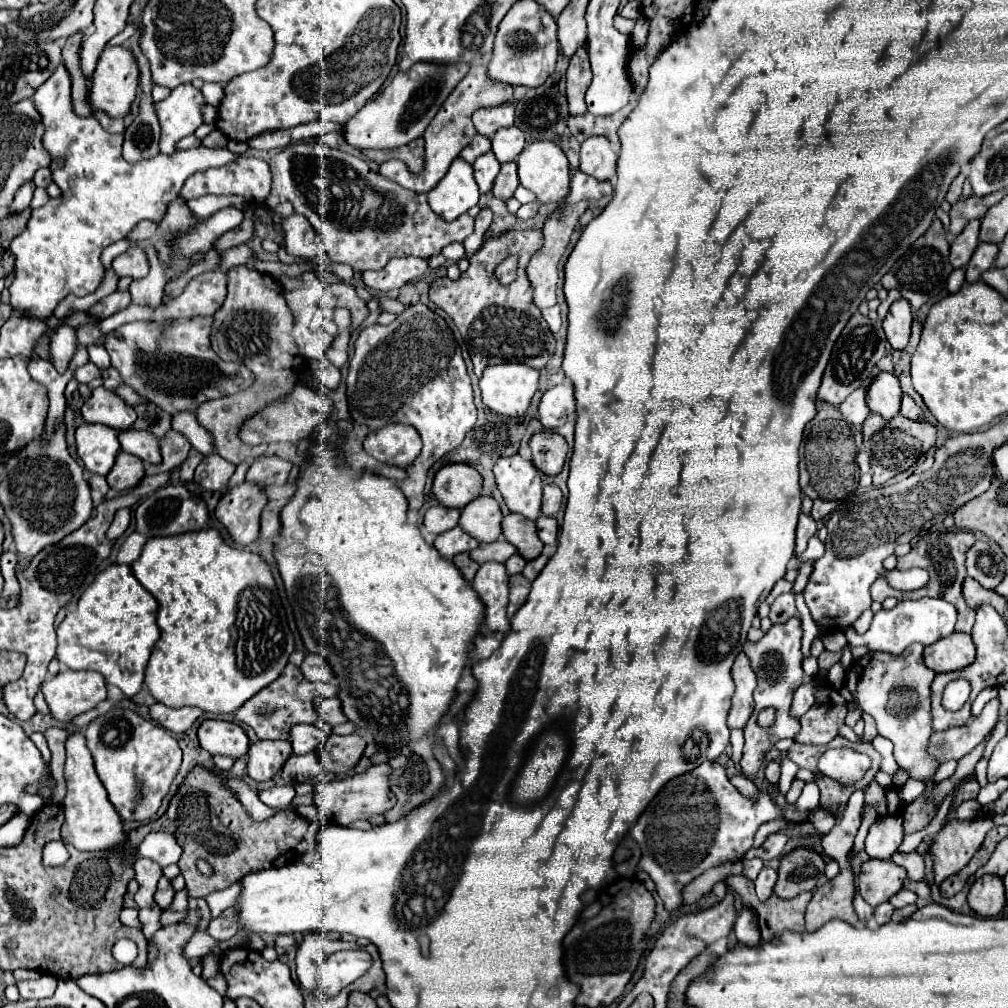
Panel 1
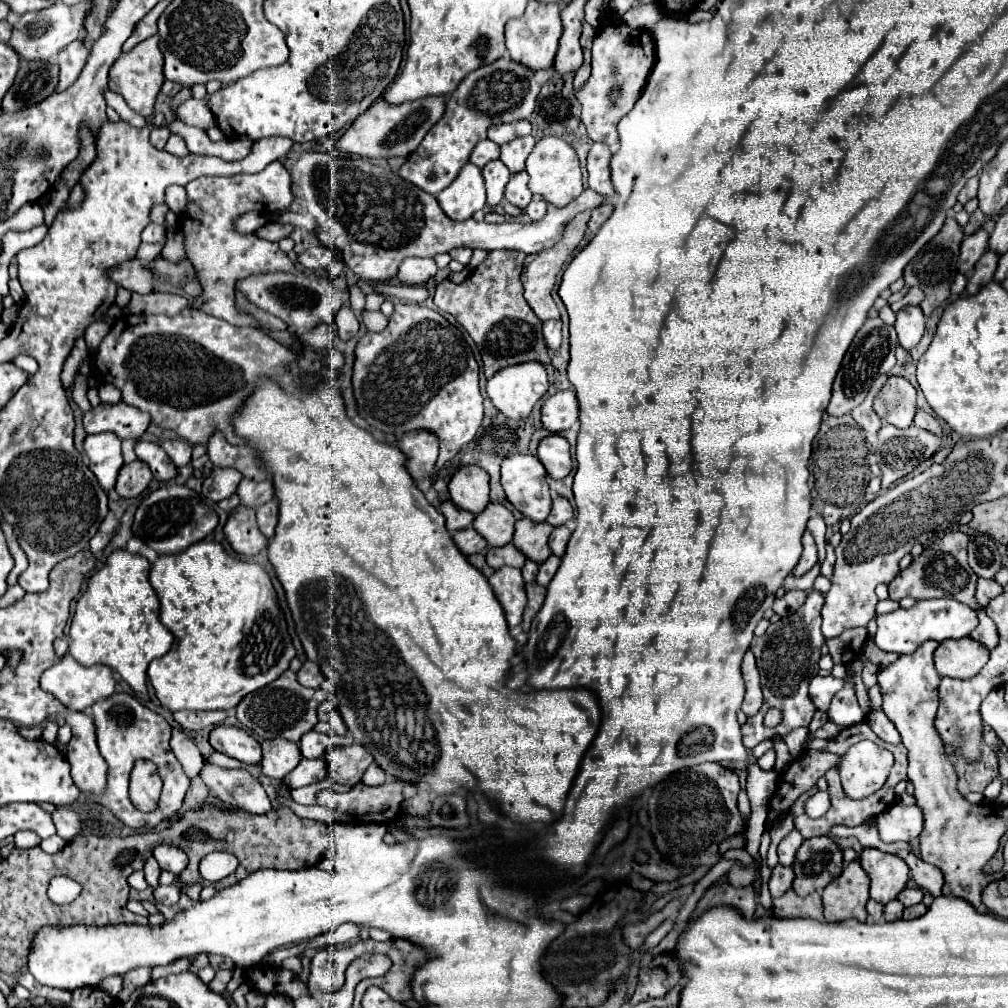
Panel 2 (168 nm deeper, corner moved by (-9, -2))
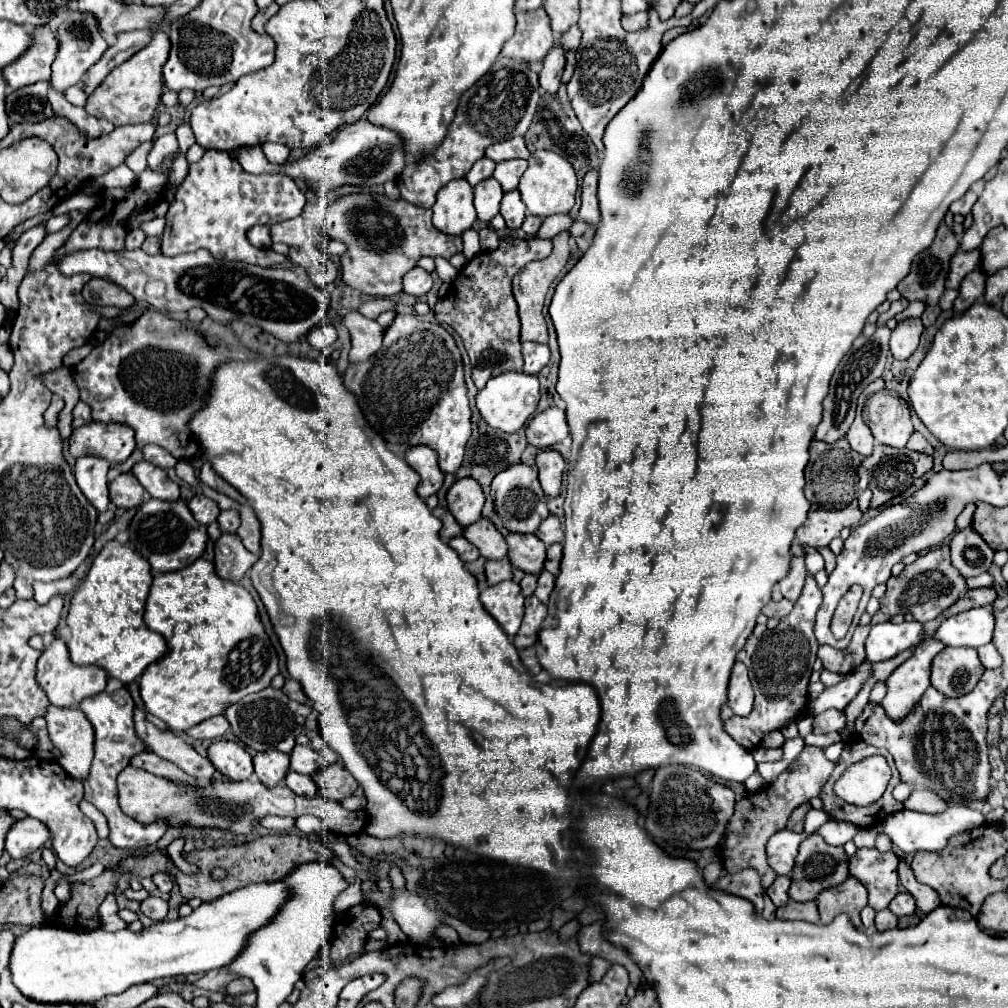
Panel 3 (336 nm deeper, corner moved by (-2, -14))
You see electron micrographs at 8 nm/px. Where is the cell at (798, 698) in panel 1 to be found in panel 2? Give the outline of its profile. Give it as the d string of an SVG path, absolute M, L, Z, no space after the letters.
M814 676L810 682L810 698L818 710L828 710L832 696L844 686L842 678L834 676Z

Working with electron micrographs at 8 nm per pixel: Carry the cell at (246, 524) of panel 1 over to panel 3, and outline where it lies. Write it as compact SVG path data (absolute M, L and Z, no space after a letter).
M221 534L215 542L215 570L221 578L239 582L239 578L257 562L257 556L243 548L237 534Z

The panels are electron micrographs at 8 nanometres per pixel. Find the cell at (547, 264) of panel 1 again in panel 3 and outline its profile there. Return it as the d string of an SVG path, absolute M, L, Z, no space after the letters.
M561 232L555 236L553 240L553 252L545 258L545 260L537 260L537 262L529 262L515 278L513 278L513 296L519 304L519 320L521 320L521 340L527 342L539 342L539 344L547 344L547 324L543 318L543 302L547 296L547 290L551 286L551 282L559 276L559 272L563 270L563 266L567 264L571 254L571 246L569 246L569 232Z

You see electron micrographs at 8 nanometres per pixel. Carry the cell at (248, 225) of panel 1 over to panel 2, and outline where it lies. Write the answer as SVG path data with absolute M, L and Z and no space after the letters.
M272 222L272 224L266 224L264 228L260 228L256 234L258 234L260 238L266 238L266 240L270 240L270 242L280 242L282 238L290 236L290 234L292 234L292 230L294 230L294 226L292 226L292 224Z

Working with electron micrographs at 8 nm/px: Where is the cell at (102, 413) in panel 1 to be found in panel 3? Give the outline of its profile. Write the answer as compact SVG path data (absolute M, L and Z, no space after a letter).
M83 424L69 438L69 450L79 456L101 456L111 464L119 464L135 450L135 436L125 424Z

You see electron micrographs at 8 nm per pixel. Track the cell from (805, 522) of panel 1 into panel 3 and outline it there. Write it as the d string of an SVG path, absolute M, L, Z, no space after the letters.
M795 556L795 558L791 560L791 572L779 582L779 586L781 586L781 594L783 594L787 600L795 602L795 600L799 598L801 590L803 590L805 578L807 578L805 560L803 560L803 556L799 556L799 558Z

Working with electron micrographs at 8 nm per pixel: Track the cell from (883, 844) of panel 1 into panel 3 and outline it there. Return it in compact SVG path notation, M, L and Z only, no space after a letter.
M955 804L951 808L947 808L945 812L941 814L923 814L923 812L911 812L911 810L899 810L891 816L887 816L887 820L879 822L877 824L877 830L885 836L889 836L889 840L899 848L903 850L905 854L911 854L911 852L919 852L919 850L931 850L931 852L939 852L947 846L947 840L953 836L953 834L959 834L959 832L965 832L965 830L971 830L971 828L977 828L985 824L985 816L979 812L979 810L973 810L969 806L963 806L963 804Z

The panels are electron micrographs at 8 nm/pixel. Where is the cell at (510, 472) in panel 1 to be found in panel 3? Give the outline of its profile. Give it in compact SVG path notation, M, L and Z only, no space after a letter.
M519 462L519 464L513 464L509 468L505 468L503 472L499 472L493 482L491 482L491 490L495 494L495 510L499 514L499 518L503 520L505 528L509 532L519 532L519 534L533 534L539 524L549 516L549 510L547 510L547 496L545 492L541 490L539 486L539 480L537 480L537 470Z

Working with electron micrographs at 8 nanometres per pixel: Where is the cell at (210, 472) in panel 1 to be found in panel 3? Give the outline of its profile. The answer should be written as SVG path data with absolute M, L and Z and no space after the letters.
M197 494L197 496L193 496L189 500L189 510L193 512L195 520L199 520L201 524L215 522L217 516L219 516L219 512L221 512L219 506L217 506L217 502L211 500L211 498L207 498L207 496L203 496L203 494Z

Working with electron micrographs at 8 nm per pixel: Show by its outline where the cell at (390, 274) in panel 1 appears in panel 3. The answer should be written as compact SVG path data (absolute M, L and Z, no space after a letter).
M419 266L411 268L411 272L407 272L407 276L403 276L403 292L417 296L417 298L427 294L431 290L431 284L433 284L431 276Z

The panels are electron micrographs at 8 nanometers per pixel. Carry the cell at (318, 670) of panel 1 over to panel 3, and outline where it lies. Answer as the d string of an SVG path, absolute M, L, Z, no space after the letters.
M289 678L281 690L283 690L291 700L307 702L307 696L305 696L305 692L303 692L303 688L301 688L301 684L299 684L297 680L291 680L291 678Z

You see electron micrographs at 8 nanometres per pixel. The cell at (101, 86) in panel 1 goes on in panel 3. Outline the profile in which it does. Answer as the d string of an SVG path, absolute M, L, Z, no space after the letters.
M155 32L153 40L147 44L145 50L139 50L127 62L117 66L89 96L85 110L97 118L107 118L115 126L123 124L141 124L149 122L155 114L155 108L161 100L163 92L163 78L161 68L169 54L169 36L165 32Z

